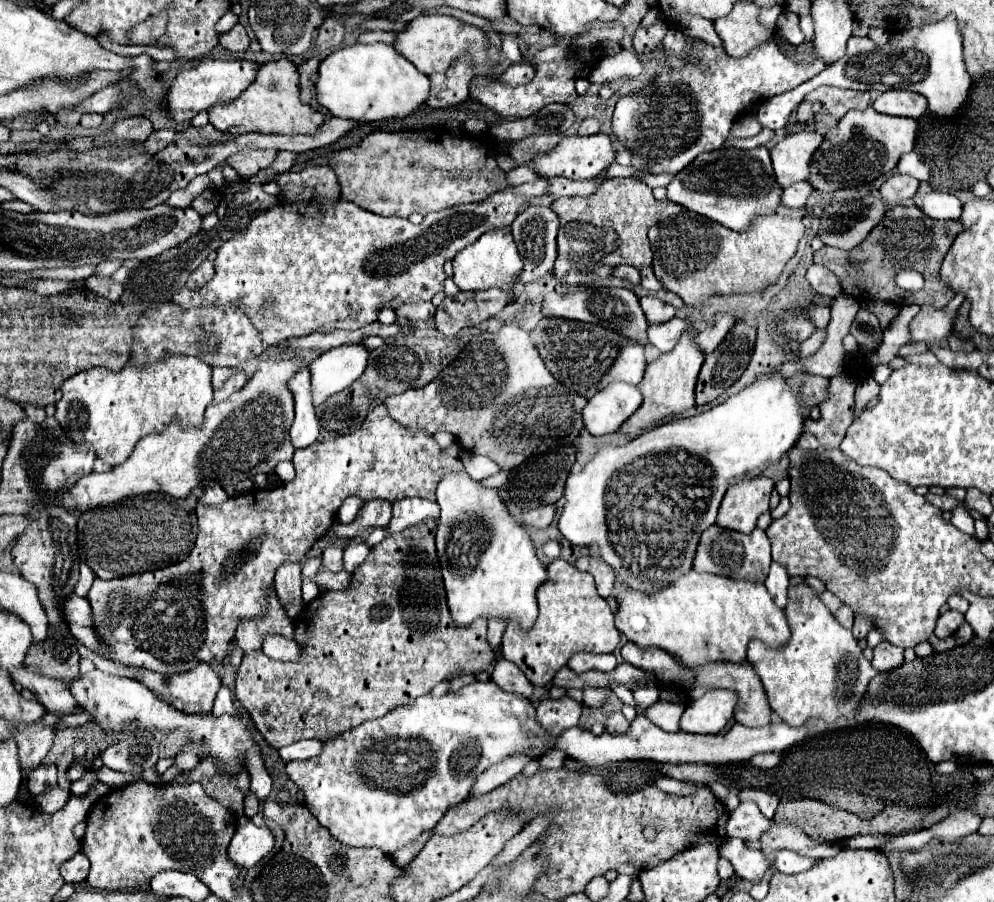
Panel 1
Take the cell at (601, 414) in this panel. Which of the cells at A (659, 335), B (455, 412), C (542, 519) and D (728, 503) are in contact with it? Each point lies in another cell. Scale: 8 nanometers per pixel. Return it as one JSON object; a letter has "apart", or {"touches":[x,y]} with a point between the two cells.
{"A":"apart","B":{"touches":[582,415]},"C":"apart","D":"apart"}

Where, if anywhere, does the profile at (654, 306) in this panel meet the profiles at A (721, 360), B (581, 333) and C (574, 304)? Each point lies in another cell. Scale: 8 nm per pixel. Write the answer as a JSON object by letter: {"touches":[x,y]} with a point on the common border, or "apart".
{"A":"apart","B":"apart","C":{"touches":[643,310]}}

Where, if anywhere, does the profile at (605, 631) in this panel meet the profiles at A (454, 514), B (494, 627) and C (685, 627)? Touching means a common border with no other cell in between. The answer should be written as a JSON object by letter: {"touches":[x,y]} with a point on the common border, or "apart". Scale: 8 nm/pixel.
{"A":{"touches":[538,607]},"B":{"touches":[501,640]},"C":{"touches":[615,625]}}

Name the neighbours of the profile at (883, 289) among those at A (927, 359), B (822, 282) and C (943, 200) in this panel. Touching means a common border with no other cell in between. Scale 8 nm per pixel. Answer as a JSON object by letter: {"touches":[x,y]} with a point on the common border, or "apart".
{"A":"apart","B":{"touches":[831,273]},"C":{"touches":[936,218]}}

